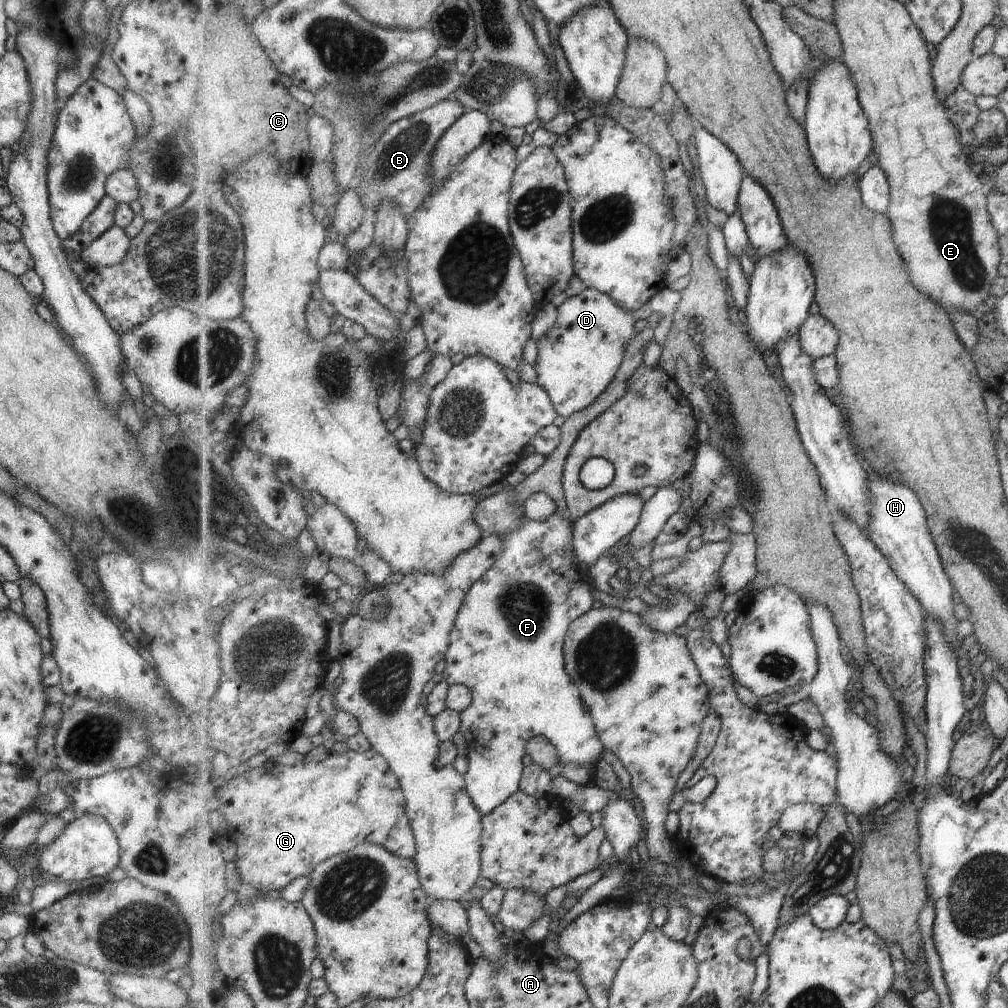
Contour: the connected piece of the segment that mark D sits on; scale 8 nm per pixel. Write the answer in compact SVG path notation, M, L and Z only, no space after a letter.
M586 288L578 295L569 297L558 308L557 324L538 344L539 358L534 364L537 384L552 398L556 411L566 418L591 406L612 384L624 364L628 344L635 334L635 322L644 313L634 313L620 307L608 294Z

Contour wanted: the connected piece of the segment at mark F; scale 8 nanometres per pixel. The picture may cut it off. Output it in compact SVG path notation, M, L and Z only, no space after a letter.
M558 512L545 522L539 522L525 516L523 526L518 531L513 531L508 535L502 536L501 538L504 540L504 553L497 559L496 565L491 570L488 570L468 590L464 605L461 606L456 620L456 626L452 632L452 641L449 645L447 657L445 657L445 668L441 674L443 680L447 681L450 685L466 684L472 690L471 706L460 714L462 718L460 732L469 750L467 754L469 765L464 777L472 801L483 817L490 815L496 808L505 804L513 794L519 791L519 782L521 782L524 776L525 768L523 766L523 758L525 758L525 753L527 753L527 743L533 737L547 737L558 748L560 760L563 764L576 762L592 769L595 768L597 761L601 759L601 754L603 754L606 747L598 734L592 714L584 705L580 688L573 682L572 676L567 670L564 657L564 642L569 627L573 621L576 621L580 616L588 613L593 608L593 600L596 598L591 579L587 576L587 572L583 572L573 562L573 556L575 555L573 544L574 524L575 522L563 518Z

